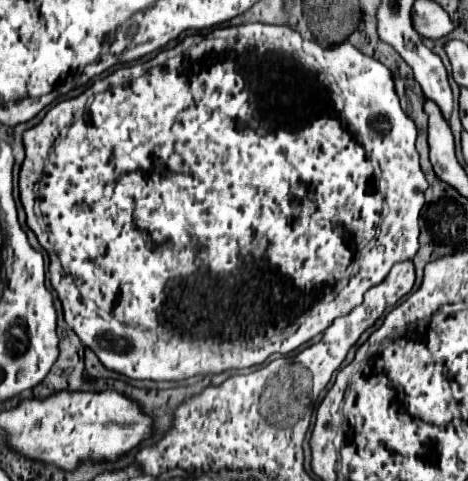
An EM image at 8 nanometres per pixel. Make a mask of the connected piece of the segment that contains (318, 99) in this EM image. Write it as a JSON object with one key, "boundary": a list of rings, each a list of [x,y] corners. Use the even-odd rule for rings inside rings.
{"boundary":[[[241,24],[241,26],[227,26],[227,28],[217,28],[211,30],[207,34],[195,34],[195,36],[187,36],[185,40],[181,40],[175,48],[171,50],[163,50],[159,52],[153,60],[147,60],[143,64],[135,64],[129,68],[119,68],[113,74],[93,82],[91,88],[87,88],[81,96],[73,98],[73,100],[65,100],[61,104],[57,104],[55,108],[51,108],[47,112],[47,116],[33,128],[29,128],[23,134],[23,144],[25,144],[25,162],[21,166],[21,174],[19,174],[19,184],[23,184],[23,194],[27,194],[25,206],[29,206],[29,210],[25,210],[27,214],[27,226],[31,230],[35,230],[37,238],[41,240],[41,244],[47,248],[49,256],[51,256],[51,266],[49,266],[49,274],[51,274],[51,286],[57,290],[59,300],[63,304],[63,314],[65,314],[65,322],[67,326],[71,326],[77,336],[81,338],[81,342],[85,346],[89,346],[97,358],[103,362],[105,368],[115,370],[127,378],[135,378],[135,380],[183,380],[189,376],[207,376],[207,374],[219,374],[223,370],[231,370],[231,368],[251,368],[251,366],[259,366],[263,364],[271,354],[291,354],[295,352],[299,346],[311,342],[315,336],[323,334],[325,328],[329,328],[333,324],[335,318],[345,316],[347,312],[351,312],[357,304],[361,304],[363,294],[373,288],[375,284],[381,284],[387,274],[391,272],[391,268],[403,260],[413,260],[413,256],[419,250],[419,212],[425,204],[423,192],[427,190],[429,182],[419,166],[419,152],[415,148],[415,140],[417,140],[417,128],[415,122],[401,110],[399,106],[399,98],[395,94],[393,88],[393,78],[387,66],[383,66],[381,62],[377,62],[375,58],[363,54],[361,50],[357,50],[355,46],[351,46],[349,42],[337,44],[333,48],[323,48],[317,42],[305,40],[301,38],[299,32],[291,30],[289,26],[269,26],[269,24]],[[33,186],[37,186],[37,196],[39,196],[39,212],[41,212],[41,220],[37,216],[37,212],[33,210],[35,202],[35,190]],[[355,260],[355,276],[351,276],[351,264]]]}

